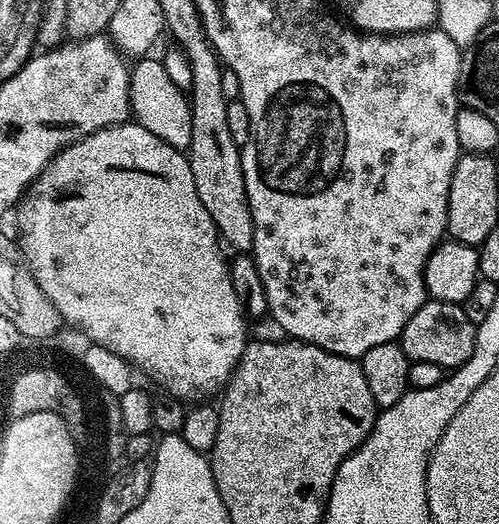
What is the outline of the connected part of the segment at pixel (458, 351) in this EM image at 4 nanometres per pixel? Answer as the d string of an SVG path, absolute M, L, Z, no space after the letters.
M429 298L416 310L414 317L406 321L398 342L408 360L413 363L431 361L439 367L455 369L461 367L474 353L476 324L466 317L461 304Z

